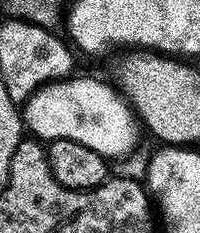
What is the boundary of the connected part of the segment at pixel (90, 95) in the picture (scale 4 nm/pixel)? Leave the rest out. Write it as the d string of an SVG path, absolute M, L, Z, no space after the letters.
M73 76L38 88L27 97L21 108L26 131L43 142L81 142L81 146L89 146L89 150L104 158L123 153L129 144L131 130L137 125L130 103L114 87L111 89L91 76Z

